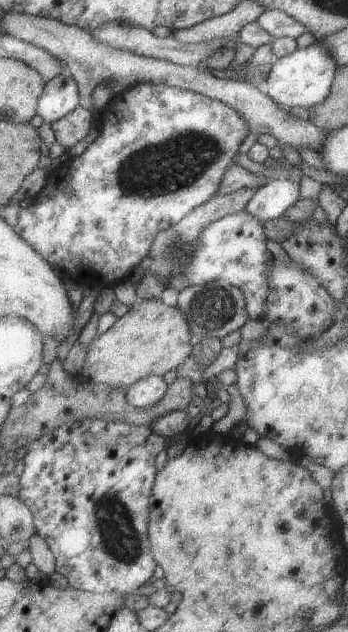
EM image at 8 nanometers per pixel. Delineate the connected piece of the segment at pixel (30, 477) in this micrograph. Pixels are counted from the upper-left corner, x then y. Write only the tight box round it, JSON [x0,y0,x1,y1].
[17,417,165,595]

